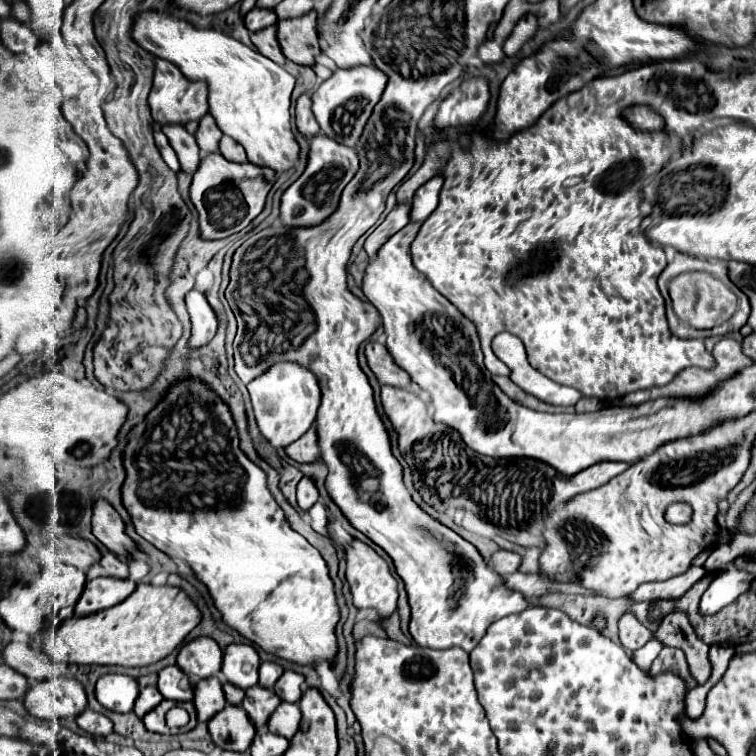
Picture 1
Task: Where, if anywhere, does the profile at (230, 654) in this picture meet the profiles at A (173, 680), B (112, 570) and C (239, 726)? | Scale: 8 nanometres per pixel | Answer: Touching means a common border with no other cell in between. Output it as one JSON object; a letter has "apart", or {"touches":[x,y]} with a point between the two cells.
{"A":"apart","B":"apart","C":"apart"}

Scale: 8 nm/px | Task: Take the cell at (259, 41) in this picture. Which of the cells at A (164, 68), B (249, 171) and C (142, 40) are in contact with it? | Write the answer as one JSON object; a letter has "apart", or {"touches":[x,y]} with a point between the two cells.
{"A":"apart","B":"apart","C":{"touches":[267,57]}}

